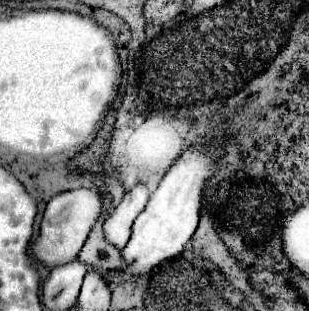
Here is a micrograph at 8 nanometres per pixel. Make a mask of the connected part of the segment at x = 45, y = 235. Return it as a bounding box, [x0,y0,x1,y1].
[32,187,102,267]

